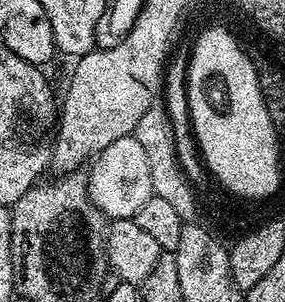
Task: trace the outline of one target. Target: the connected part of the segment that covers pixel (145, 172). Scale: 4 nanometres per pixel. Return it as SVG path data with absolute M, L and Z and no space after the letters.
M136 136L120 138L115 140L115 144L107 144L107 148L96 155L88 167L87 185L89 201L98 211L102 210L106 214L106 219L136 216L139 208L143 208L143 204L147 204L147 200L154 194L151 164L147 164L147 152L143 152L143 144L139 144Z

